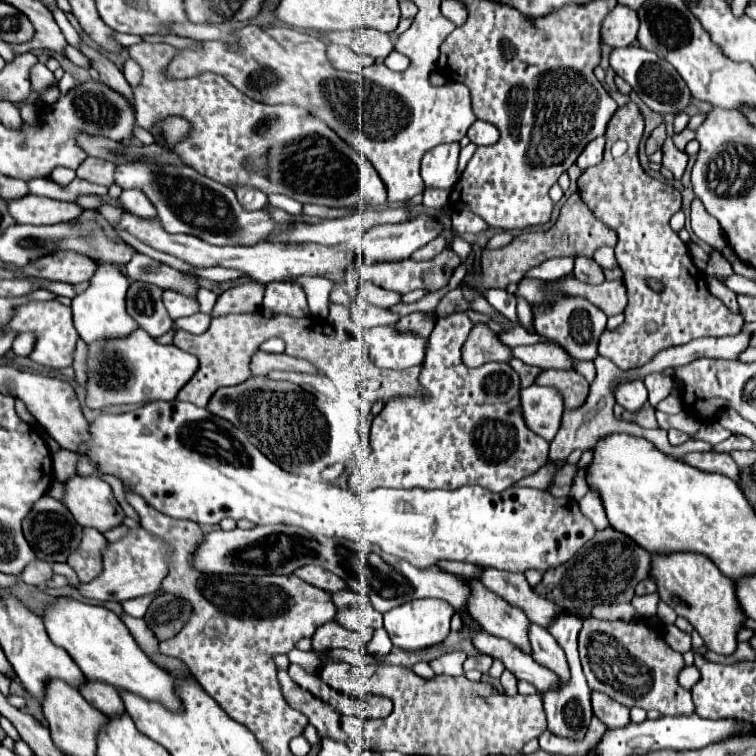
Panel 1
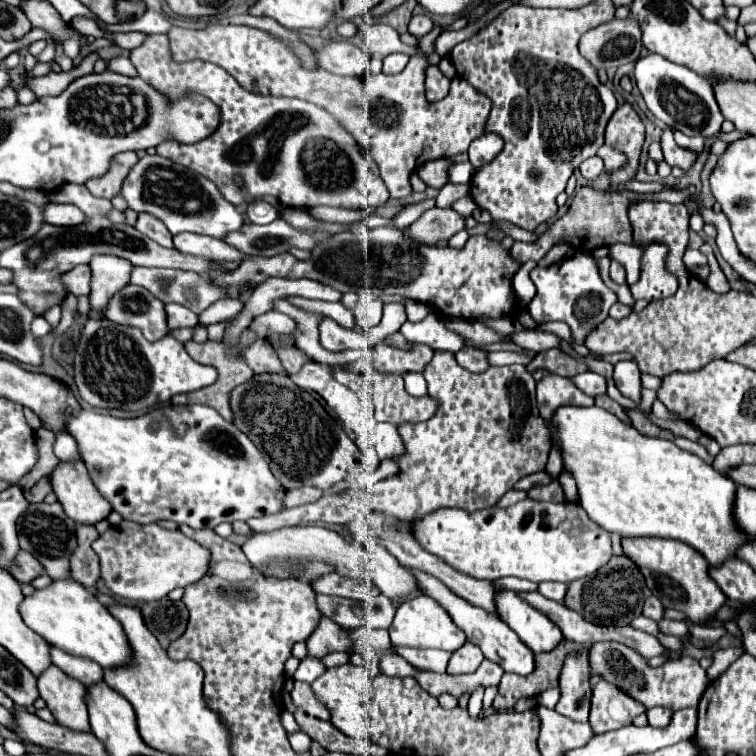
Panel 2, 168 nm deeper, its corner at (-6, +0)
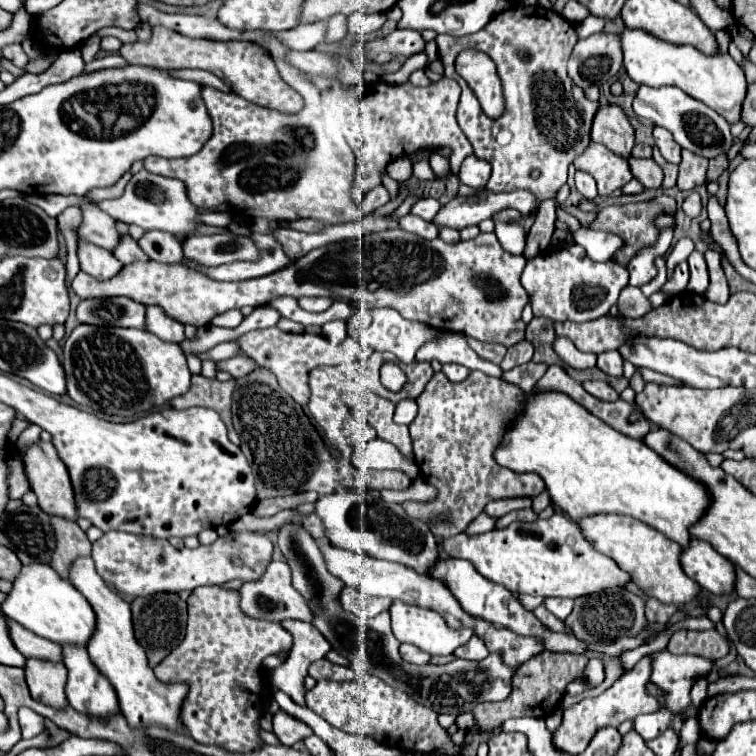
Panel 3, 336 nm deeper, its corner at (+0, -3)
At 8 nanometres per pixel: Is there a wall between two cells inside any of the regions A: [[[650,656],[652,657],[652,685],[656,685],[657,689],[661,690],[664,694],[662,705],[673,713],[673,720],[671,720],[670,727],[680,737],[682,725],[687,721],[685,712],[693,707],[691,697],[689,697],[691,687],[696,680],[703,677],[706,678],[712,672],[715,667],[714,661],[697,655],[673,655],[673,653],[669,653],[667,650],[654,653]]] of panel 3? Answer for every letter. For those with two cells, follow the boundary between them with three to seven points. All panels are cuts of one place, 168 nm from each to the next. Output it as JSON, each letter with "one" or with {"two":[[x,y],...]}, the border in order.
{"A":"one"}

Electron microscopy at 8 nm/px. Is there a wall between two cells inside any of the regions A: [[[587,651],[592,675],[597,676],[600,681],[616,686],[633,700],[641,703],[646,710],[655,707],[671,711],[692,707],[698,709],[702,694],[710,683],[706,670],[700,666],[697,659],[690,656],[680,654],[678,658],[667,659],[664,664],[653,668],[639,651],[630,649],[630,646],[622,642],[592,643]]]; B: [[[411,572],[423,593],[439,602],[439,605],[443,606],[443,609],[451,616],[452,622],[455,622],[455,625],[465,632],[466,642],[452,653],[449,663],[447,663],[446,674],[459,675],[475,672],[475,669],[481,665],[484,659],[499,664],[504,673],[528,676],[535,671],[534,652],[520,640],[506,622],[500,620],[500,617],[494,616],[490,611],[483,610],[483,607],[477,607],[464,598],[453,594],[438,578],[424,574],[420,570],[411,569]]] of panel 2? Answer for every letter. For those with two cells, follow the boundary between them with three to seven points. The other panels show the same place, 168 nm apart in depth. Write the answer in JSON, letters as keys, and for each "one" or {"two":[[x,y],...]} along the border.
{"A":"one","B":{"two":[[466,641],[473,642],[482,651],[482,655],[485,658]]}}

